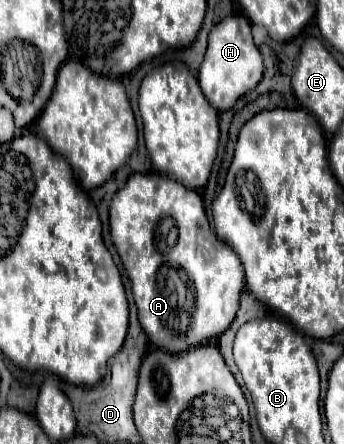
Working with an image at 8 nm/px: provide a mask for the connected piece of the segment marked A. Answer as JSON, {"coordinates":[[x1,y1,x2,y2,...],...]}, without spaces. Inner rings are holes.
{"coordinates":[[152,173,152,175,132,175,126,185,116,193,116,197,112,199,112,205,110,205,110,235,112,235,112,243,120,255,120,261,128,273,128,279,132,283,132,295,134,295,134,301,136,301,136,307,138,307,138,319,140,319,140,325,144,329,144,333,148,335,148,341,150,345,154,345,156,349,164,349,172,355,178,355,178,353,184,353,188,349,194,349,194,347,200,347,200,345,206,345,210,339,216,339,218,335,222,335,228,325,234,321,236,313,238,313,238,301,240,301,240,295,244,291,244,271,242,271,242,263,238,259,238,255,232,251,232,247,228,247,226,243,220,243,216,239,216,233,210,229,208,225,208,219,206,219,206,211,204,211,204,205,202,205,202,199,196,191,188,191,182,183,176,183,174,179,168,179,164,175,158,175,158,173],[180,271,184,273,184,285,176,285,176,281,182,281,180,277]]}

